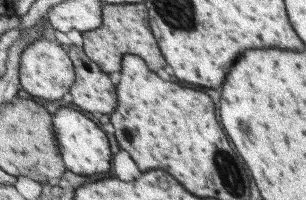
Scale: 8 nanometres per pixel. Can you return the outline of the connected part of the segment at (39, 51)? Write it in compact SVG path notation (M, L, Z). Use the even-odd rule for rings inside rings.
M39 38L35 43L26 47L23 52L20 65L20 83L22 93L40 97L49 101L63 99L71 86L75 85L77 71L70 53L63 49L63 46L55 40Z

